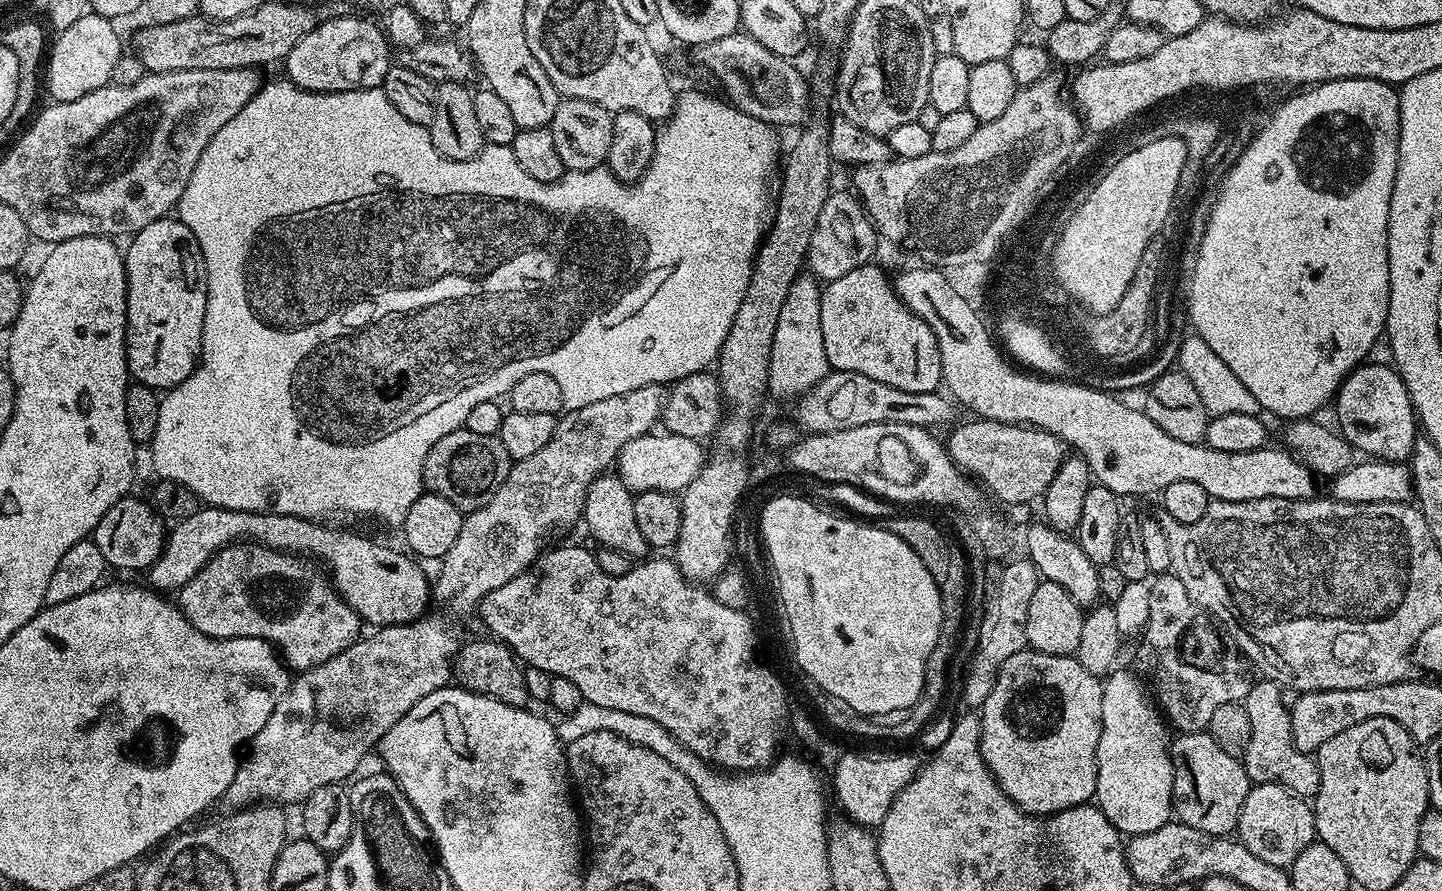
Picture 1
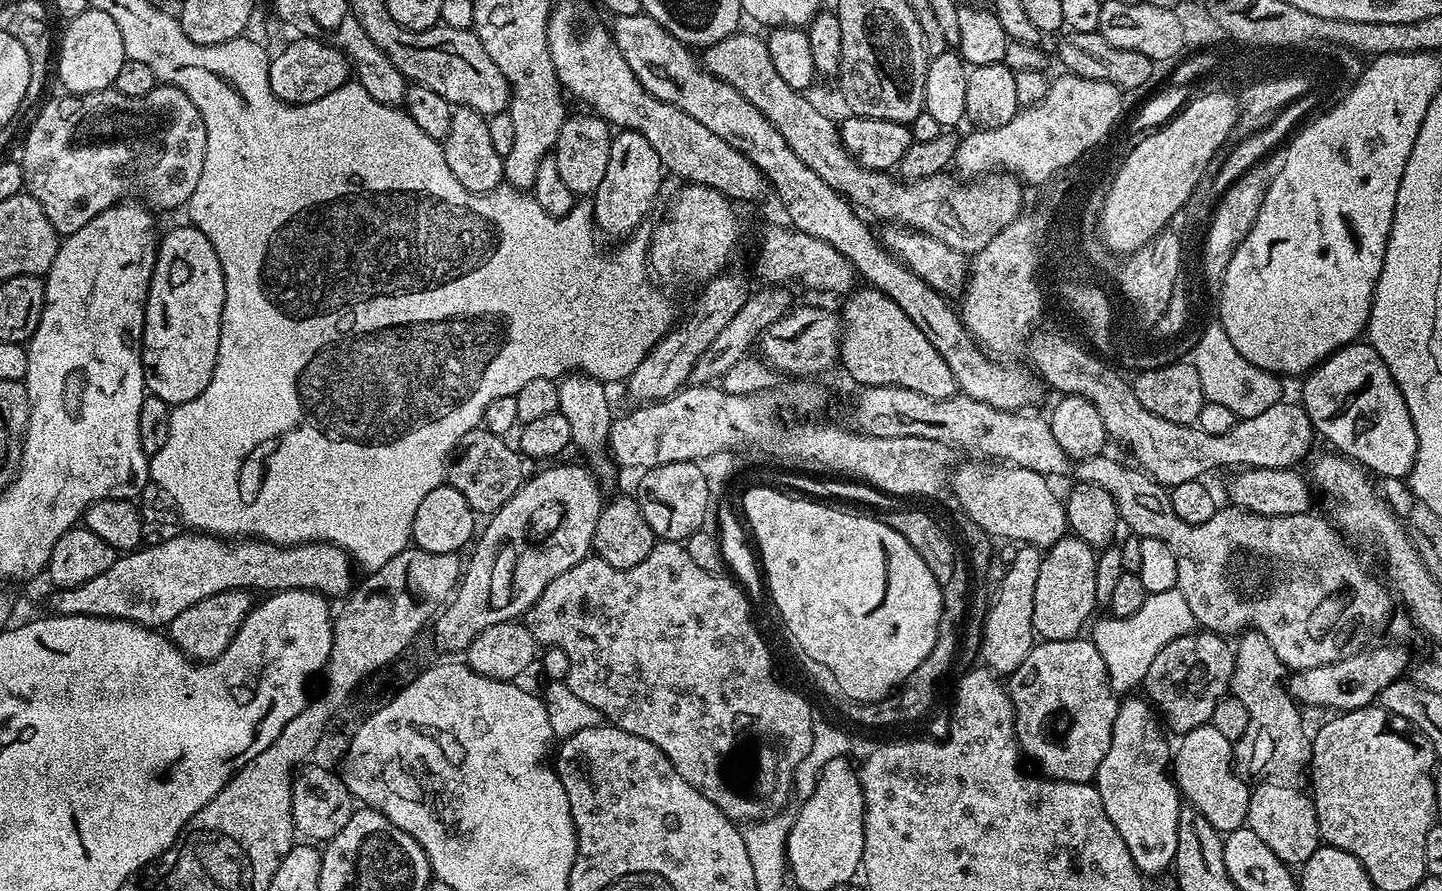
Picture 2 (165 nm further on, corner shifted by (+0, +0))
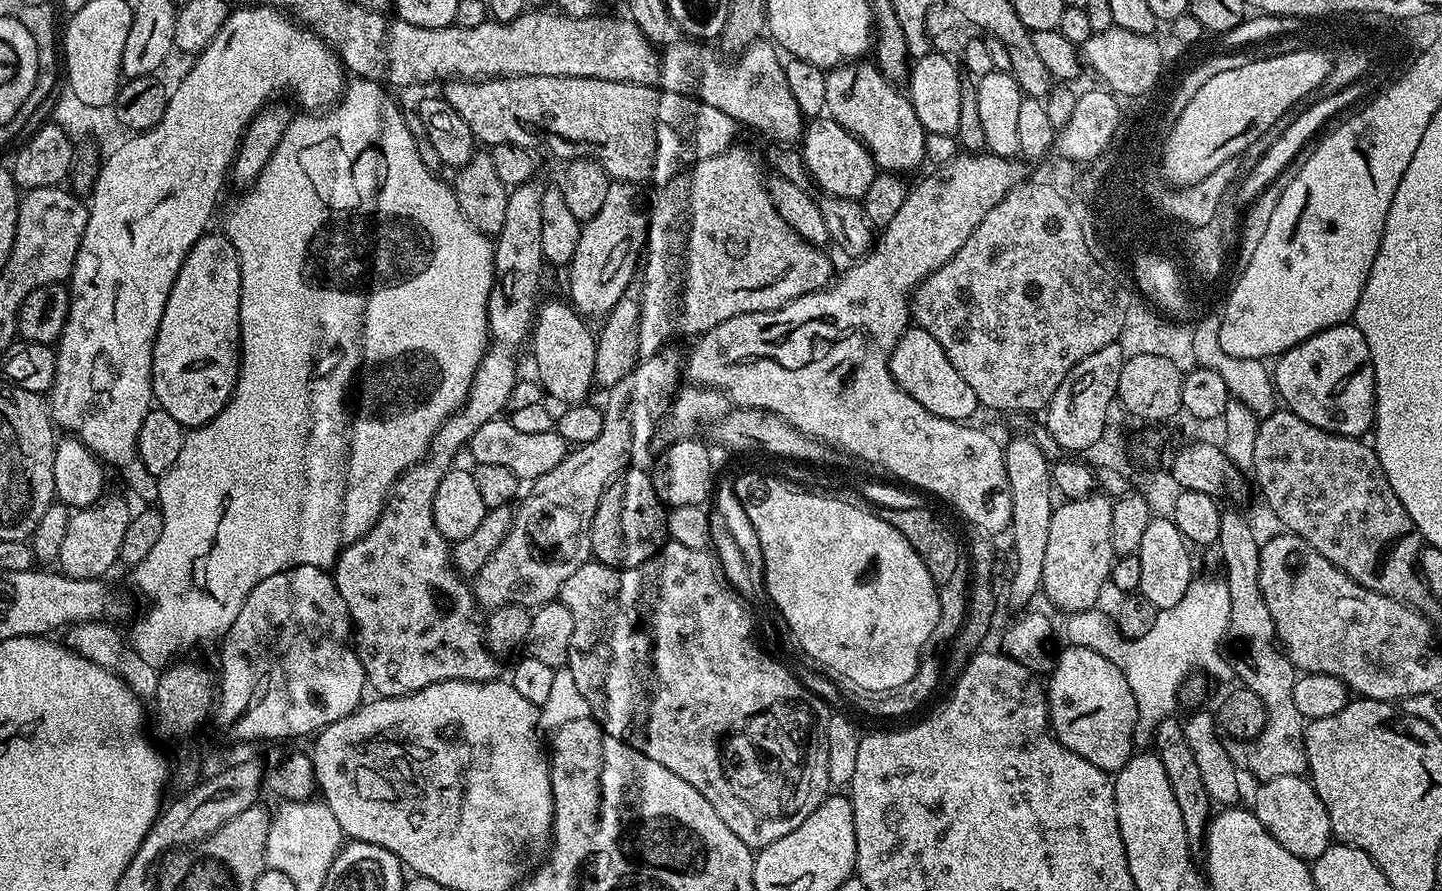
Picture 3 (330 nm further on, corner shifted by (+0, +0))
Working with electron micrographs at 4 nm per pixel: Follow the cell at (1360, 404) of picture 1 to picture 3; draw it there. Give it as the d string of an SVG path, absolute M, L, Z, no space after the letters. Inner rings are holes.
M1345 322L1334 326L1333 328L1327 328L1322 330L1318 334L1314 334L1310 338L1306 338L1298 346L1294 346L1290 350L1283 352L1274 364L1274 387L1278 393L1279 399L1284 400L1286 403L1287 411L1298 414L1300 420L1310 422L1314 426L1318 426L1322 430L1327 432L1333 432L1336 436L1355 436L1357 438L1363 437L1364 431L1373 427L1376 419L1376 375L1374 374L1374 366L1372 365L1372 359L1370 358L1370 346L1366 346L1366 338L1362 338L1362 330L1358 330L1355 323Z

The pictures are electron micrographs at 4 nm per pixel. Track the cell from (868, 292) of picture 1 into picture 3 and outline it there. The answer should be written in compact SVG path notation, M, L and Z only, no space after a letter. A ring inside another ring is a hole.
M909 327L896 343L896 349L893 350L888 365L894 382L898 382L898 386L906 390L910 398L914 398L914 402L922 402L922 406L926 406L930 414L947 420L968 422L978 411L974 390L970 390L970 385L964 381L962 374L958 374L958 370L950 366L946 350L942 350L942 346L938 346L938 342L934 342L934 338L926 330Z

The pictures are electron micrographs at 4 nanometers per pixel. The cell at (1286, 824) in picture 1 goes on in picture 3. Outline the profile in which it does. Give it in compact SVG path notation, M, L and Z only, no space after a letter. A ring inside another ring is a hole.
M1303 775L1278 777L1261 783L1258 788L1254 805L1258 822L1262 822L1262 826L1266 826L1269 834L1282 846L1286 846L1290 854L1305 862L1317 860L1333 843L1334 837L1328 811L1322 798L1318 798L1311 779Z

